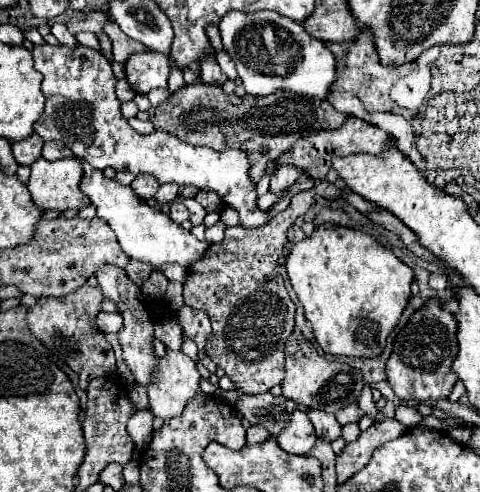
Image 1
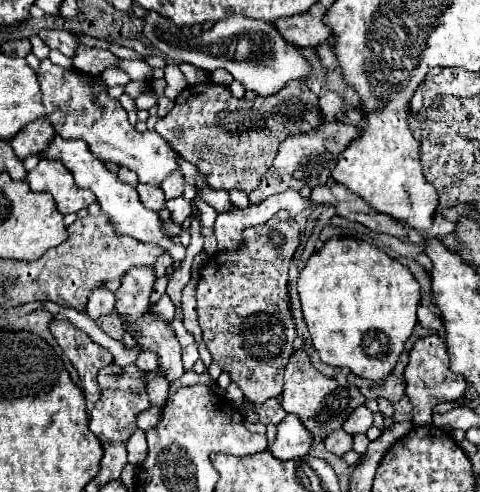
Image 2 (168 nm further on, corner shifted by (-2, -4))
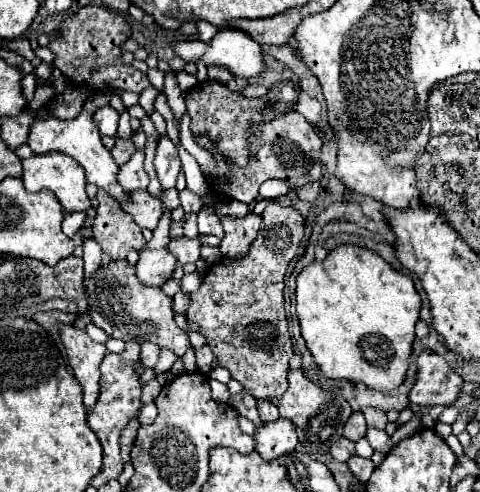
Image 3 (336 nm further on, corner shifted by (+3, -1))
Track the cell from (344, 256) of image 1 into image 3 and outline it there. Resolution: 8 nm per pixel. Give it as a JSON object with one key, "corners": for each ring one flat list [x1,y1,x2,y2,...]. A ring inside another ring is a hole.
{"corners":[[338,245,322,261,306,265,296,277,296,311,302,337,316,365,326,377,362,381,378,391,392,391,404,381,412,353,414,325,420,313,420,295,408,275,398,273,378,253,358,245]]}

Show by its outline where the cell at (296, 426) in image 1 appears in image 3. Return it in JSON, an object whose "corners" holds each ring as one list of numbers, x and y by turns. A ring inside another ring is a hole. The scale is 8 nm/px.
{"corners":[[278,419,272,423,264,423,258,427,256,435,256,451,262,455,262,459,270,461,280,455,292,453,298,437,296,437,296,425,290,419]]}

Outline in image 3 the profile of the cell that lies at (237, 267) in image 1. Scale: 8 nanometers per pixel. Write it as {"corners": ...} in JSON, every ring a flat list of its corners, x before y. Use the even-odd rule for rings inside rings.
{"corners":[[268,205,262,213,272,219,272,227,262,227,252,241,246,257,220,259,214,263,198,291,190,293,188,321,198,323,208,347,222,367,226,367,244,391,254,399,278,399,288,389,286,371,294,353,284,313,284,275,298,251,304,235,304,219,294,207]]}

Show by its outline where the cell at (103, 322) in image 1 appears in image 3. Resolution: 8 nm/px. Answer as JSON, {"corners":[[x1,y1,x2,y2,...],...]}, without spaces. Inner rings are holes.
{"corners":[[86,239,84,241,84,279,90,279,98,269,100,269,100,263,102,263,102,253,100,253,100,245,96,245,96,241]]}

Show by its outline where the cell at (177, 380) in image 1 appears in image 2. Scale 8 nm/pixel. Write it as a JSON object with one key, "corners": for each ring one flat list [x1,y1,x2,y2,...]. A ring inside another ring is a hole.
{"corners":[[147,310,145,316,141,316,141,320,135,320,135,322,129,320,125,330,137,340,141,348,153,350,159,354,167,380,173,382,185,372,181,362,181,344,177,342,175,332,163,318]]}

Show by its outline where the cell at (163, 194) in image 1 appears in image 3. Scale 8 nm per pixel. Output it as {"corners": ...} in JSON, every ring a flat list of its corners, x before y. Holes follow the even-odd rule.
{"corners":[[168,135,160,137,160,141,158,141,156,157,154,157,154,169,156,169,158,181,162,183,164,189,176,187,176,179,178,179,178,173,182,171,182,167,180,167,178,149]]}

